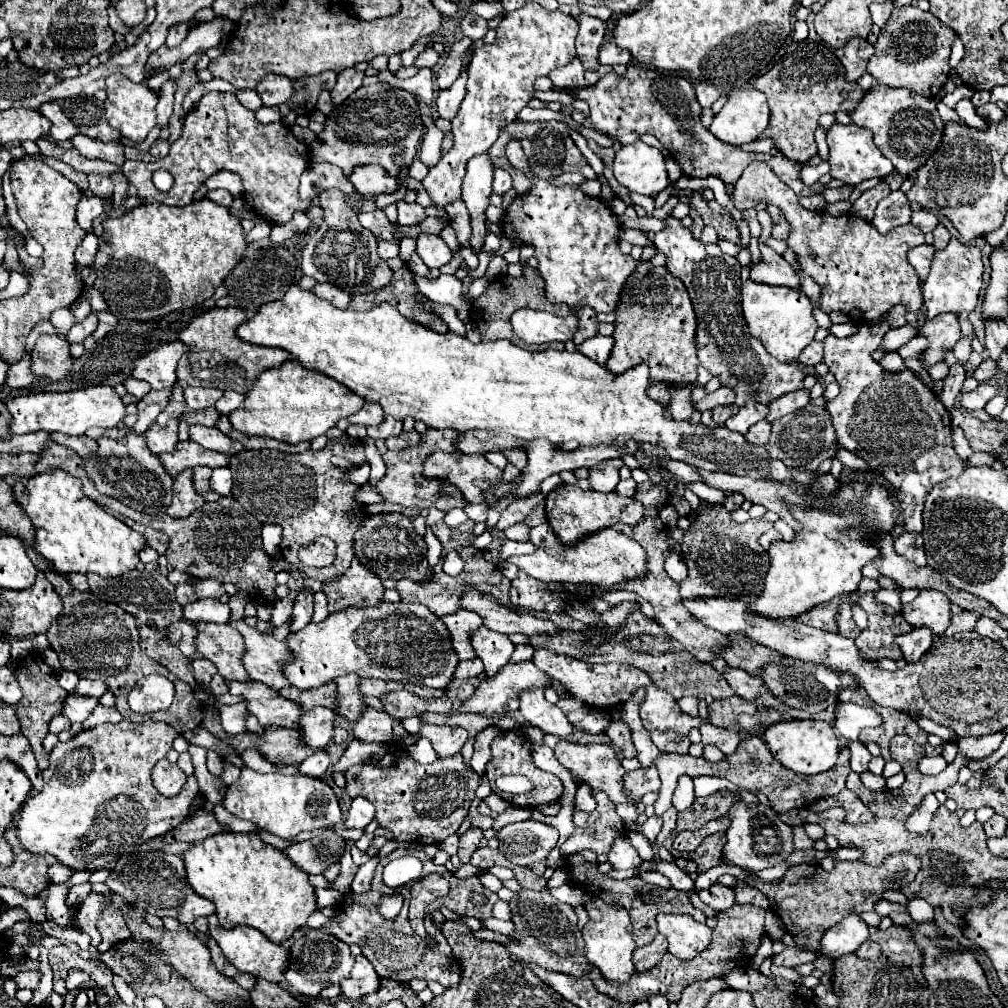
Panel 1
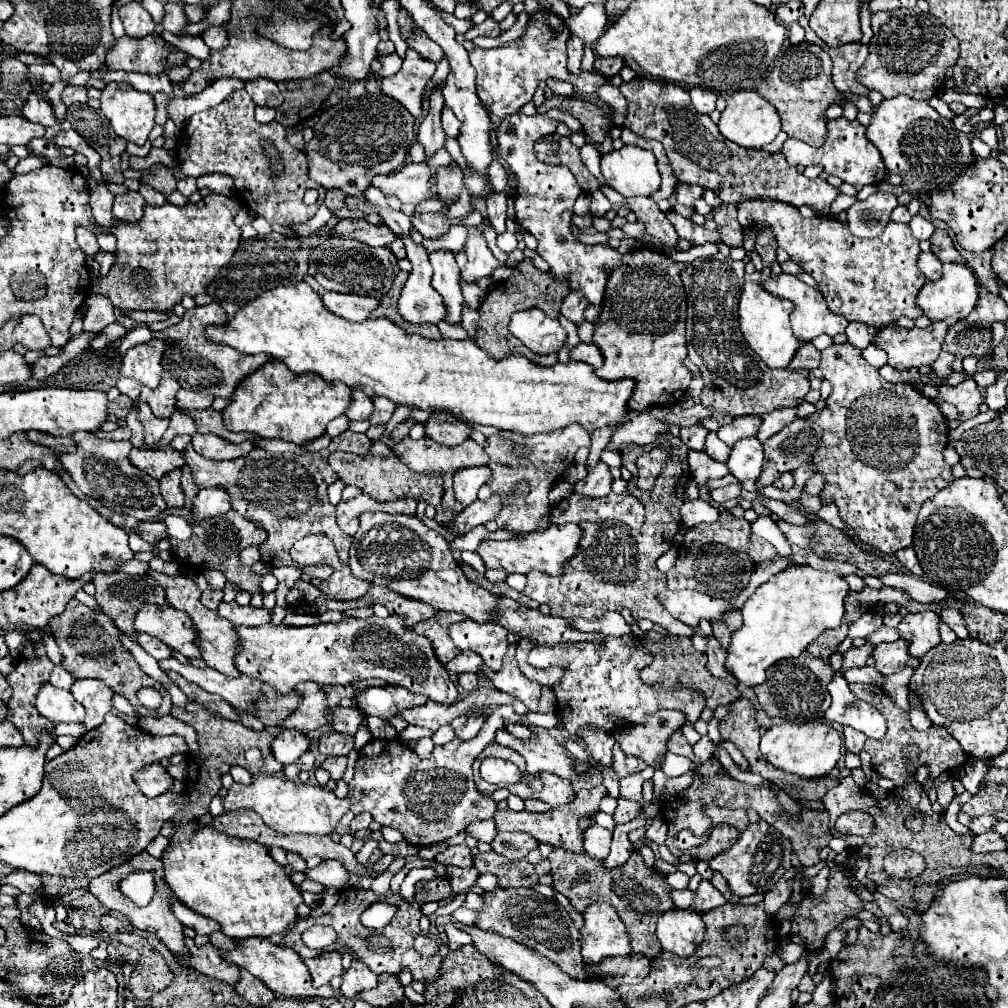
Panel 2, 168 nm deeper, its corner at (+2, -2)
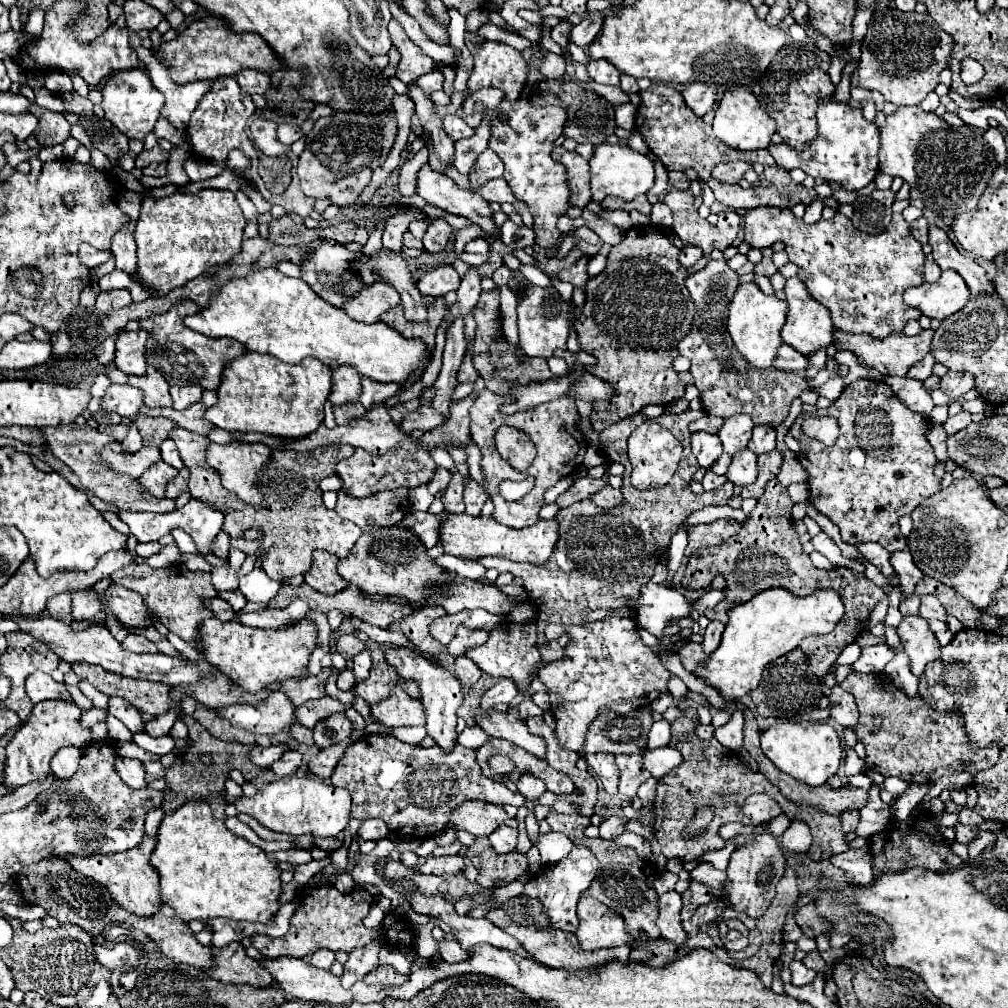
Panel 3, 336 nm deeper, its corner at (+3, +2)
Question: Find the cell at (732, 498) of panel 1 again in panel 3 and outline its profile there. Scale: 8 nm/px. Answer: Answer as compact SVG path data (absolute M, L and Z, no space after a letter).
M706 472L706 476L702 478L702 486L704 486L704 490L706 492L712 492L712 490L716 490L716 488L720 488L720 486L724 486L728 482L728 478L726 476L718 476L718 474L714 474L714 472Z

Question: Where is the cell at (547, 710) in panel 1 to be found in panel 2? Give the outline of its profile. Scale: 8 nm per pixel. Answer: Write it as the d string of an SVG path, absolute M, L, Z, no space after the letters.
M509 644L507 656L503 656L503 666L501 666L499 672L491 672L485 664L483 664L481 672L491 680L491 684L497 690L519 698L531 712L537 710L537 702L539 702L539 696L541 696L541 686L537 682L525 678L523 672L519 670L517 660L515 660L515 644Z

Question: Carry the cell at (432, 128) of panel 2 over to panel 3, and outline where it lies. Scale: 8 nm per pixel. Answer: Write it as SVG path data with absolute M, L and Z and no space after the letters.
M428 164L418 172L418 194L434 208L446 210L450 214L464 216L474 224L482 226L482 230L494 234L498 228L490 220L488 202L474 192L462 190L452 178L434 172Z

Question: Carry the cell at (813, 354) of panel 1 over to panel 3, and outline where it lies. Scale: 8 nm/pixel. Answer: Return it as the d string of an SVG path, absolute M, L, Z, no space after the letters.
M782 344L782 350L778 350L778 356L774 358L774 366L782 368L782 370L794 370L800 372L808 366L808 356L800 354L798 350L790 348L788 344Z

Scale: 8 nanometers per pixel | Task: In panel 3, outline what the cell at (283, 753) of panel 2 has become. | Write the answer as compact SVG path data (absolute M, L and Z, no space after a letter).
M272 744L268 748L264 746L254 746L250 750L250 760L256 766L272 766L276 760L280 760L284 756L284 752L288 752L286 744Z

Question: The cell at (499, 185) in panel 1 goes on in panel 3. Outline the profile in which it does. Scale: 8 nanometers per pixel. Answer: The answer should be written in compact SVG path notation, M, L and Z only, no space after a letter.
M488 148L488 150L484 150L484 152L478 156L476 166L474 166L474 170L470 172L470 184L472 184L472 186L478 186L478 184L484 184L484 182L488 182L488 180L492 180L492 178L500 178L502 172L504 172L502 160Z

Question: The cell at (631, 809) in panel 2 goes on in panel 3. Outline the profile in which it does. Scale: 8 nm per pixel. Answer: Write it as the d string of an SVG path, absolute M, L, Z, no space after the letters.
M608 816L600 824L600 838L604 840L610 840L622 832L624 832L624 820L620 816Z

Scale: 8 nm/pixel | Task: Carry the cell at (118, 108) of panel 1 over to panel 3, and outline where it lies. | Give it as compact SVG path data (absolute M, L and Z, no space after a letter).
M140 68L116 72L114 76L110 76L102 86L102 96L104 96L102 108L104 108L106 120L110 120L122 134L134 140L142 140L148 132L154 130L154 124L164 104L164 96L152 86L150 78Z

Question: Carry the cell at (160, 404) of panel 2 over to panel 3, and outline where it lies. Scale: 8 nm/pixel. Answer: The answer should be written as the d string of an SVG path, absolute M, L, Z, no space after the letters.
M148 366L146 376L130 376L128 382L136 388L142 390L144 394L144 404L148 408L158 408L158 406L172 406L172 398L168 392L168 382L164 380L164 376L154 368Z

